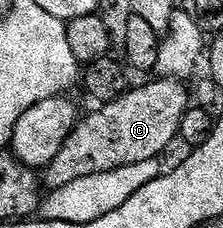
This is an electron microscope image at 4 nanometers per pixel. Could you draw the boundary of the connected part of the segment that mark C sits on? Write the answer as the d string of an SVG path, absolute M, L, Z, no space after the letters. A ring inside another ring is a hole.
M159 77L154 80L141 87L134 86L121 98L102 104L88 116L86 114L50 165L44 168L42 188L53 192L81 177L160 158L161 153L179 137L179 126L189 108L189 89L187 93L188 84L176 79Z

